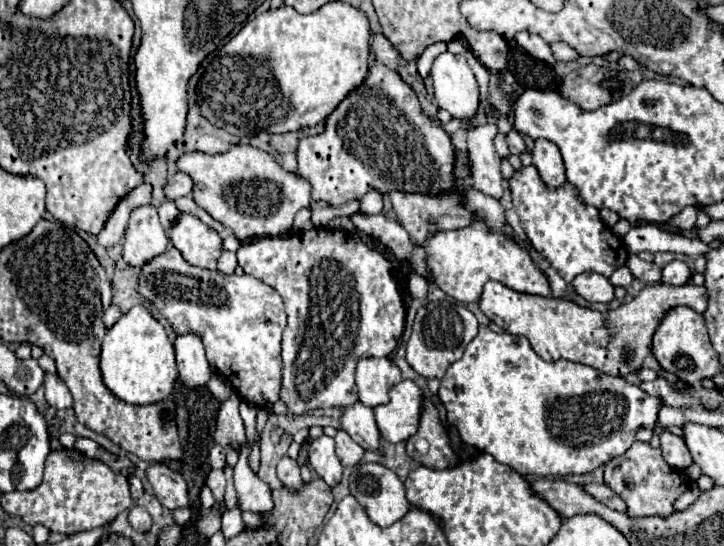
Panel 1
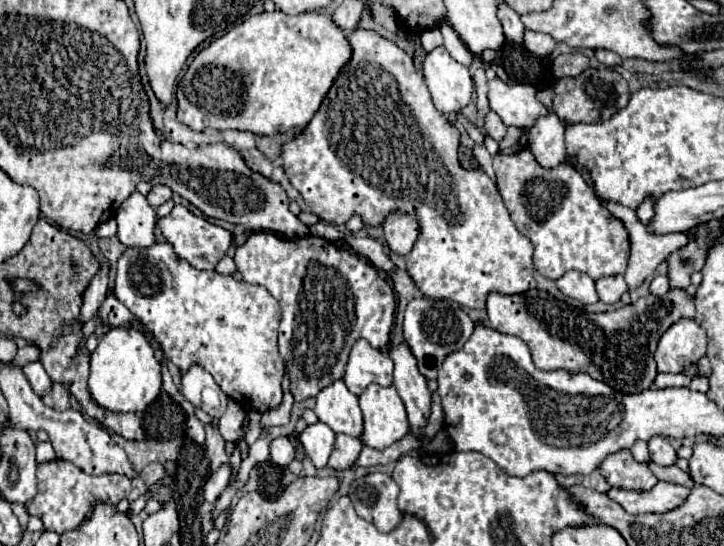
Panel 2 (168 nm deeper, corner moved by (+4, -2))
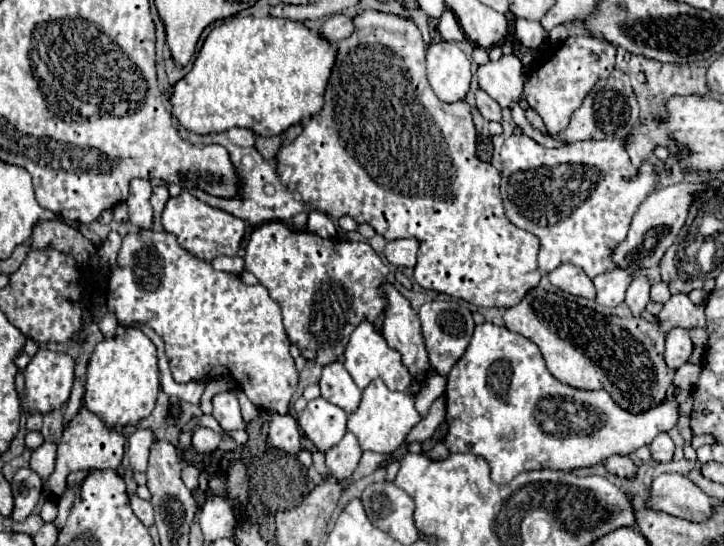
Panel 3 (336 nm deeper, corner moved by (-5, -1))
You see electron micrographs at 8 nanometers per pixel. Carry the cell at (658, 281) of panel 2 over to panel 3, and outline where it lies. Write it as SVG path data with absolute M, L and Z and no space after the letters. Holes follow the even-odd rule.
M655 283L655 285L651 287L651 301L655 301L655 303L665 303L669 297L671 297L671 293L669 293L669 287L667 287L665 283Z

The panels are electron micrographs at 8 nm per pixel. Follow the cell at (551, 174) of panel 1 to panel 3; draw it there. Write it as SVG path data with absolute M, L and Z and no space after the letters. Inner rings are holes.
M581 35L569 37L549 61L545 61L527 81L525 81L525 97L529 107L533 107L547 125L549 133L561 133L571 119L571 113L583 103L585 95L593 89L599 79L611 75L615 65L615 47L607 41Z

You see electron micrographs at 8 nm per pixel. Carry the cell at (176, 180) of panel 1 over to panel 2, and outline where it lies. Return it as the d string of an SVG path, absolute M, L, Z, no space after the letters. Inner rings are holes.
M154 186L154 188L152 188L152 192L150 192L146 198L148 198L150 206L158 208L160 204L164 204L166 200L170 200L170 198L172 198L172 190L168 190L168 186Z

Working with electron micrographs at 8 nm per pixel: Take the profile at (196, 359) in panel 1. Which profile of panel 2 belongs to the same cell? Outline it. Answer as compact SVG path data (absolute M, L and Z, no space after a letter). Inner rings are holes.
M190 366L180 374L180 390L186 400L208 412L214 420L226 410L226 394L202 366Z

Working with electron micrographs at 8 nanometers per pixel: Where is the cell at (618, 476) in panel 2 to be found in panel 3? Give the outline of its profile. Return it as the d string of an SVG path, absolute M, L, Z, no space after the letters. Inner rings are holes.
M613 455L605 461L605 469L611 473L611 475L617 475L617 477L635 477L637 473L637 467L635 463L625 457L625 455Z

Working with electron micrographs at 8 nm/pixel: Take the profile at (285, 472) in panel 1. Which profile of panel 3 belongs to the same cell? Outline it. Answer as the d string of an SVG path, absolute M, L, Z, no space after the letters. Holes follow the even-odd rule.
M273 413L269 421L269 441L277 447L283 449L285 453L297 455L299 445L301 445L301 435L299 435L299 425L291 413Z

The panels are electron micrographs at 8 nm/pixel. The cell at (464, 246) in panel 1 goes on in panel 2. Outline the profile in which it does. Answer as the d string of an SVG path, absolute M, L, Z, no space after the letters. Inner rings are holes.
M358 28L348 40L354 50L350 62L306 130L282 146L284 170L292 186L302 194L310 210L330 224L346 224L352 214L360 214L364 224L380 226L394 210L414 214L422 228L414 244L414 272L408 274L428 298L446 298L466 308L484 308L490 292L522 294L534 290L530 240L516 230L496 184L486 172L464 170L458 164L460 134L434 108L412 58L372 30Z

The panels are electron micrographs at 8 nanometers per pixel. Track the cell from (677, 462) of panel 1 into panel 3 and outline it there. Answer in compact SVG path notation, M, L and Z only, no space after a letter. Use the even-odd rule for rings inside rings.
M659 433L659 435L653 439L653 443L649 445L649 449L651 449L651 457L653 457L655 461L669 463L669 461L673 459L673 449L675 449L675 445L673 445L673 441L671 441L671 437L669 437L667 433Z

